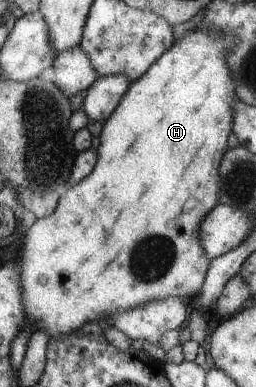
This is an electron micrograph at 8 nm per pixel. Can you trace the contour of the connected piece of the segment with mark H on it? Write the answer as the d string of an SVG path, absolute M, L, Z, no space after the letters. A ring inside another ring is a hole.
M197 29L189 30L159 60L153 63L143 76L130 83L125 95L120 99L119 105L115 107L103 125L98 150L89 148L78 152L73 175L67 189L62 190L55 211L47 217L36 219L31 228L23 235L22 246L18 249L20 251L18 271L20 286L23 289L24 312L26 319L32 325L33 332L37 330L45 332L50 338L69 336L85 324L91 322L106 324L107 319L117 312L127 312L131 308L139 308L153 300L174 297L190 303L199 295L211 265L208 253L202 246L200 225L208 217L208 213L220 203L219 166L228 150L229 141L227 139L231 135L234 112L232 105L235 100L239 100L232 73L226 64L226 55L231 46L232 44L221 33L217 36Z

